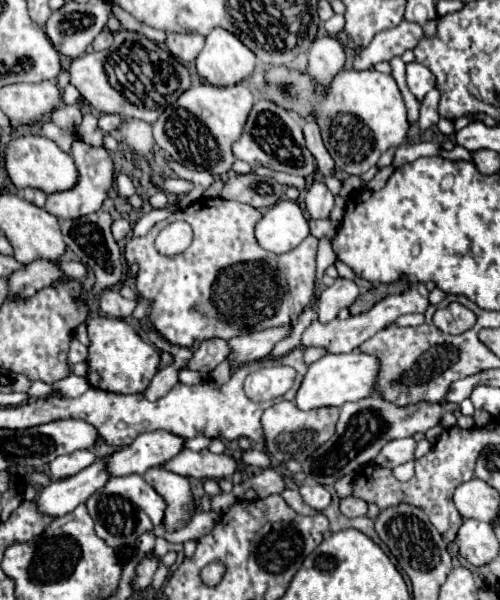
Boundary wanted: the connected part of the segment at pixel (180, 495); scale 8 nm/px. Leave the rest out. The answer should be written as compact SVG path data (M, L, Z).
M150 468L144 474L144 480L164 498L166 512L162 524L168 532L176 532L184 528L190 518L196 514L196 500L190 490L190 482L186 476L168 472L164 468Z

